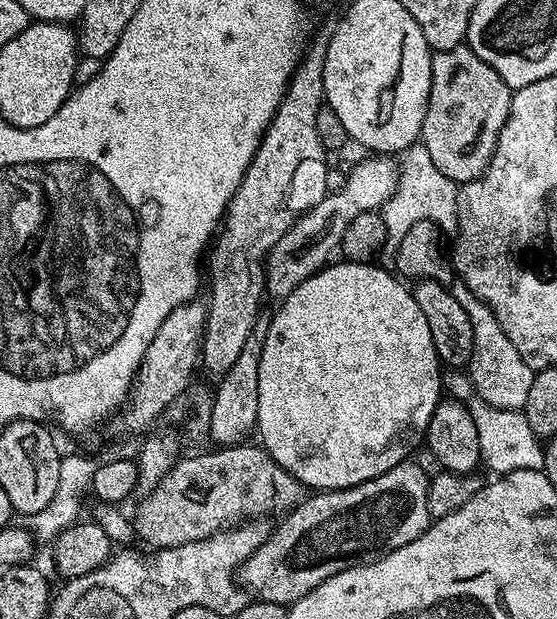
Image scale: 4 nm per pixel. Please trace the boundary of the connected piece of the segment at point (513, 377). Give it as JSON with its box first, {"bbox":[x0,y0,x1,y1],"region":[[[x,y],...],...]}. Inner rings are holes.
{"bbox":[452,287,535,409],"region":[[[454,287],[452,294],[458,300],[459,306],[463,306],[463,310],[467,310],[467,314],[471,318],[473,357],[469,359],[467,375],[472,380],[479,398],[495,408],[524,409],[535,375],[534,369],[529,368],[527,362],[523,362],[519,350],[515,350],[515,346],[511,346],[511,338],[507,338],[503,326],[499,326],[495,314],[474,296],[470,288]]]}

